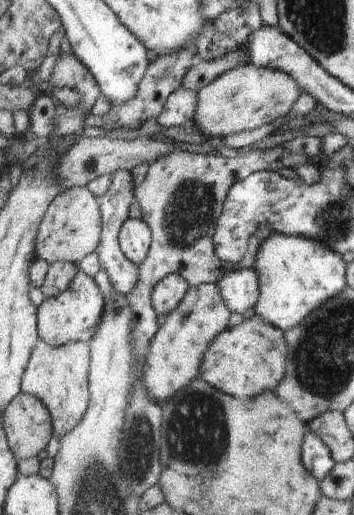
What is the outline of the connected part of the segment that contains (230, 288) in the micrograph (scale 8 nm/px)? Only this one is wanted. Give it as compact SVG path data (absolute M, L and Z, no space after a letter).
M231 266L219 283L224 299L233 312L256 309L263 290L259 272L255 268Z

